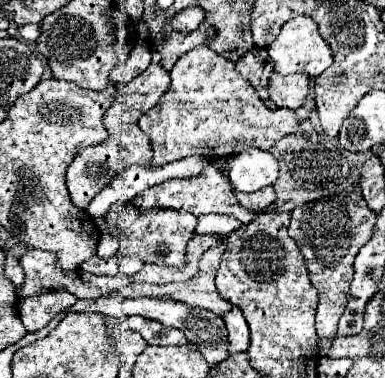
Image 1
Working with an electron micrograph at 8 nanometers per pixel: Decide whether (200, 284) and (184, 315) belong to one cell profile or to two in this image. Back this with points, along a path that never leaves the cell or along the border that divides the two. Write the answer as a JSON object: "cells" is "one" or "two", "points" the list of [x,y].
{"cells":"two","points":[[114,293],[127,299],[143,297],[169,298],[173,301],[187,303],[191,307],[200,307],[222,316]]}

